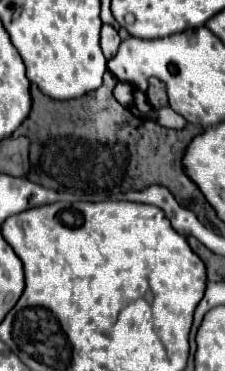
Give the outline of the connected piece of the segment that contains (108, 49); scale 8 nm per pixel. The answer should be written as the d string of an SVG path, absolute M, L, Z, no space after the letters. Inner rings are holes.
M103 24L103 28L101 28L101 48L103 48L103 54L105 54L107 60L117 54L119 42L121 42L121 38L119 38L117 30L109 24Z

